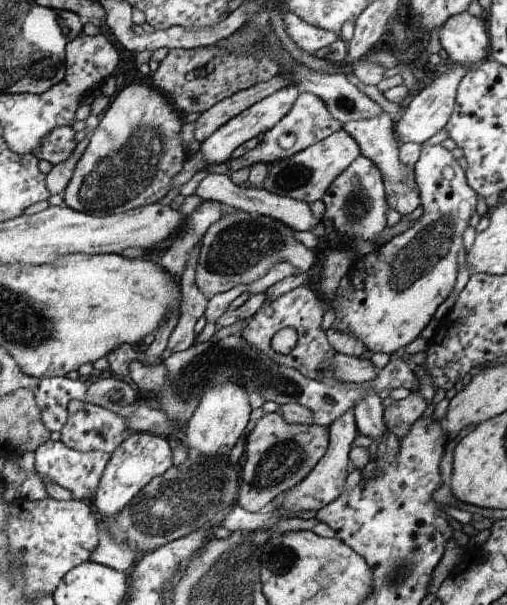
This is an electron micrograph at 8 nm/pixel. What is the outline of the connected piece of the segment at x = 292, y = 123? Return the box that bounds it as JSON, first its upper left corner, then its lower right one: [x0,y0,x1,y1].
[226,92,345,174]

